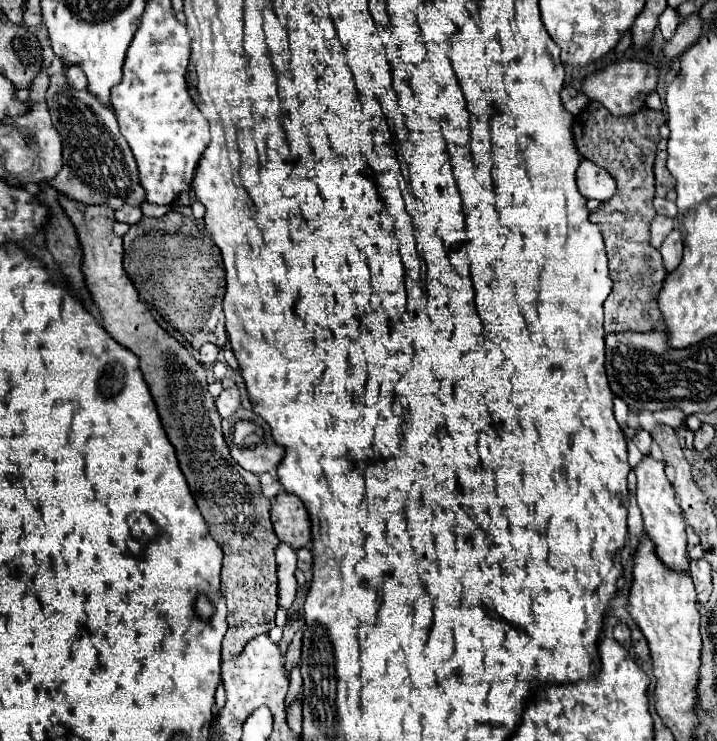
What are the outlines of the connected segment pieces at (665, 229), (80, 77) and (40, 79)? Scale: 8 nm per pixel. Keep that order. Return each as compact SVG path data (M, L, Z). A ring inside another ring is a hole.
M655 216L653 222L651 222L651 228L649 228L649 232L651 232L651 246L653 246L653 248L659 248L659 246L663 244L665 236L673 230L673 226L675 226L673 218Z
M70 65L66 76L72 88L76 90L82 90L88 87L88 82L85 74L77 65Z
M43 68L43 70L39 72L39 76L33 80L33 86L31 86L31 98L35 98L37 102L45 102L47 86L49 86L49 74L47 74L47 68Z

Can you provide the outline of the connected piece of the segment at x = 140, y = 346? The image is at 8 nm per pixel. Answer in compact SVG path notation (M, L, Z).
M59 196L61 206L65 208L67 216L77 228L77 236L83 248L83 274L87 288L91 292L91 298L95 306L99 308L103 316L103 326L105 330L125 348L129 348L133 354L139 356L141 360L141 372L145 376L145 382L149 384L149 390L153 394L153 400L157 404L161 422L165 426L165 432L171 440L171 444L177 450L177 460L179 466L187 478L187 484L191 488L191 494L209 526L211 536L215 542L221 546L225 558L223 558L223 568L221 568L221 594L227 600L227 634L223 638L223 662L235 660L245 644L251 638L257 638L259 634L269 632L275 628L275 610L277 610L277 564L275 564L275 550L279 546L279 538L273 532L271 520L269 520L269 510L271 502L261 494L259 478L247 470L243 470L237 462L233 462L223 434L221 434L221 416L215 410L215 398L207 392L207 380L205 380L205 370L199 364L199 360L187 352L187 348L175 340L167 330L163 330L147 310L147 306L139 300L139 294L129 280L127 272L123 270L123 240L113 234L113 224L115 224L115 210L109 206L85 206L79 202L73 202L71 198Z

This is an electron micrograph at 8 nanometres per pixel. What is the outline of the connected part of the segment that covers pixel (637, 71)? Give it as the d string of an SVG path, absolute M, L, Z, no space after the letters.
M625 60L625 62L609 64L601 70L595 70L593 74L589 74L581 84L581 92L587 94L591 100L599 100L613 116L625 116L631 110L645 106L645 96L649 92L653 92L655 86L657 86L657 68L655 66L651 66L647 62L639 62L639 60Z

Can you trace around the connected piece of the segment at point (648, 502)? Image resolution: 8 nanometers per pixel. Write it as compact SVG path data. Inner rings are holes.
M645 456L641 464L635 468L637 472L637 504L643 512L645 532L649 540L655 544L655 554L663 562L665 568L677 572L689 572L689 554L687 554L687 536L685 522L681 516L681 508L675 502L675 490L665 476L665 464Z

